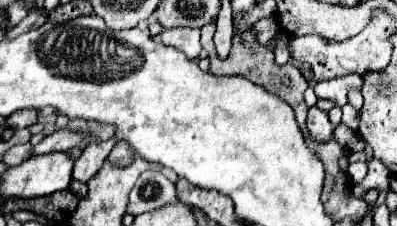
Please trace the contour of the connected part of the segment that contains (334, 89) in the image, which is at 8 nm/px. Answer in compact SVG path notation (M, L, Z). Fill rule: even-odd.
M350 74L340 76L340 78L332 78L328 82L318 82L314 86L316 96L324 98L324 100L332 100L336 102L336 106L344 106L346 104L346 94L350 88L357 88L362 91L362 77L358 74Z

